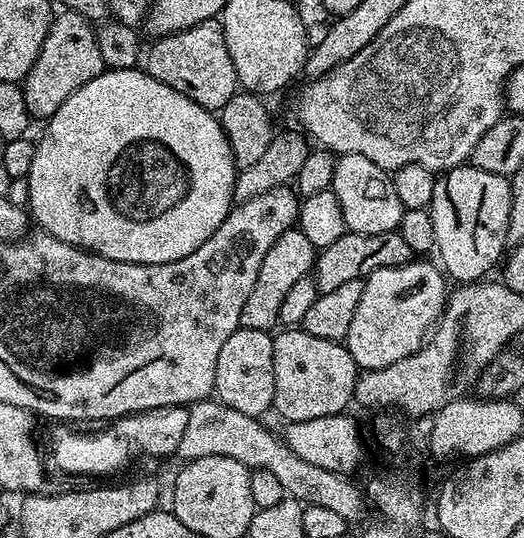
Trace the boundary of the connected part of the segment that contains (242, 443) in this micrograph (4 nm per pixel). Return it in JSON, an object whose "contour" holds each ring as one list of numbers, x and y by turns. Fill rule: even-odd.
{"contour":[[207,398,197,400,187,407,188,422,185,424,184,435,181,437,180,446,176,453,177,459,189,462,196,458,208,458,209,456,223,456,224,458,236,458,248,470,259,468,269,470,284,486,287,497,291,500,299,500,303,506,324,506,327,510,333,510,340,514,347,522,354,522,368,512,368,500,362,492,353,484,349,475,332,470,324,470,320,466,312,466,305,458,300,458,296,450,287,446,285,439,265,428,263,421,256,416,249,416,232,409,231,406,219,403,217,399]]}

